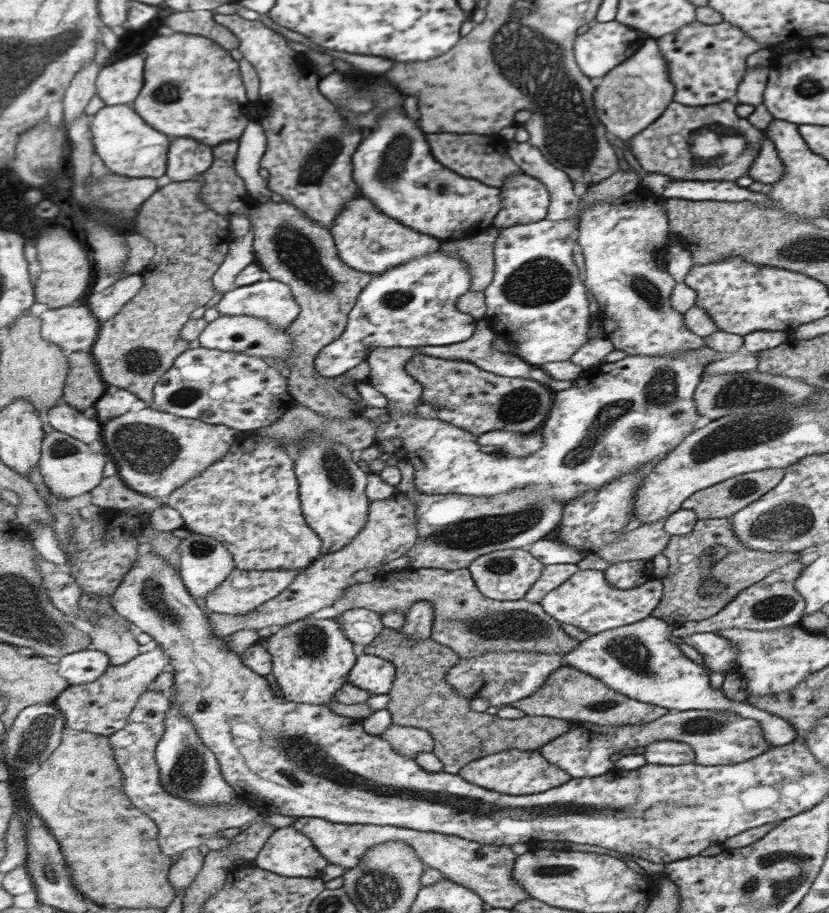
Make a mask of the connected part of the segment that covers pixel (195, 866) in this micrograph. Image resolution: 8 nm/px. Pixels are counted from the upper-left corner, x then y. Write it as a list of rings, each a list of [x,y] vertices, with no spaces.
[[[195,847],[181,852],[179,860],[170,870],[169,879],[176,892],[187,890],[196,881],[206,861],[206,850]]]

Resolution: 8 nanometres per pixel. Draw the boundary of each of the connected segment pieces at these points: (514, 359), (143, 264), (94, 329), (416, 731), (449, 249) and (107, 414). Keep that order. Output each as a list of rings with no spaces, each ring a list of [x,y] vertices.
[[[478,319],[474,326],[473,335],[463,342],[447,346],[418,346],[418,354],[432,356],[433,358],[446,358],[447,360],[472,361],[485,372],[497,376],[515,378],[528,378],[530,366],[516,354],[494,351],[489,341],[495,337],[493,329],[484,319]]]
[[[135,233],[126,234],[125,242],[130,248],[129,259],[127,259],[125,271],[123,271],[125,277],[143,274],[157,255],[157,245],[149,238]]]
[[[89,305],[65,306],[61,310],[48,308],[41,318],[44,340],[60,345],[68,355],[92,353],[100,337],[101,322]]]
[[[394,721],[379,738],[388,741],[396,753],[411,758],[421,753],[432,753],[435,746],[435,740],[427,730],[413,725],[397,725]]]
[[[490,226],[480,235],[457,241],[441,242],[440,251],[447,256],[459,258],[467,264],[469,277],[472,278],[471,290],[482,291],[493,277],[493,245],[498,229]]]
[[[113,385],[113,388],[108,387],[106,393],[96,402],[92,413],[99,416],[101,422],[109,422],[112,418],[134,410],[140,405],[139,398],[134,392]]]

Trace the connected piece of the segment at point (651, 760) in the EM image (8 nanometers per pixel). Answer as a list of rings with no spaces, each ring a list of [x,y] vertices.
[[[661,740],[653,744],[647,744],[642,757],[646,764],[689,764],[695,762],[695,754],[687,744],[671,740]]]

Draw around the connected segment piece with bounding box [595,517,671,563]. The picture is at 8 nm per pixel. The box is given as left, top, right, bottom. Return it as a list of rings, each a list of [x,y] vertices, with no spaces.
[[[665,518],[639,525],[625,533],[615,542],[595,552],[601,560],[619,563],[635,560],[650,560],[668,544],[671,535],[663,530]]]

